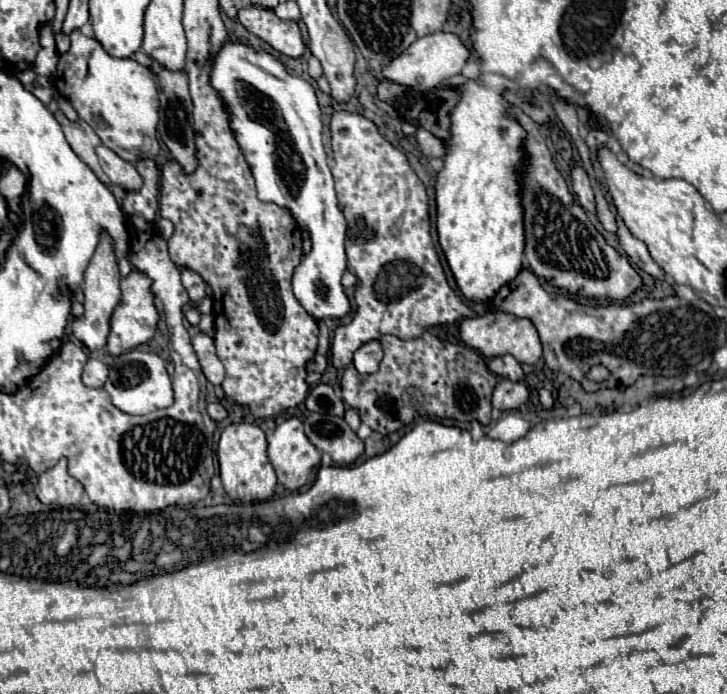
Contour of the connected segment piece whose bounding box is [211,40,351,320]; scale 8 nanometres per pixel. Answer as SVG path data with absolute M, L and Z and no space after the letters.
M227 40L221 52L215 56L211 86L219 90L221 98L227 102L227 110L231 110L231 128L235 130L235 138L251 166L251 172L257 182L259 200L275 202L279 206L287 206L299 224L307 224L313 246L311 252L305 254L301 264L293 274L293 292L301 306L315 318L343 318L351 310L351 302L341 284L343 274L347 272L347 254L345 254L345 230L347 220L337 206L337 194L333 188L333 176L327 166L323 142L321 142L321 110L315 98L315 90L303 78L291 76L285 66L275 60L271 54L237 44Z

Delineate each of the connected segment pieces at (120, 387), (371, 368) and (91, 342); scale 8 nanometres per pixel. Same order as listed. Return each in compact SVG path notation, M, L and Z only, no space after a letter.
M129 350L121 356L115 356L103 390L109 394L111 404L117 410L133 416L151 414L155 410L171 406L173 402L173 388L171 388L171 378L165 370L165 362L157 354L143 350Z
M371 340L355 352L353 364L361 374L373 374L379 368L381 358L383 358L383 348L381 348L379 340Z
M103 230L101 232L101 240L97 244L97 250L85 270L85 282L83 282L83 294L85 294L85 312L83 316L75 318L73 322L73 336L83 342L89 350L99 350L105 346L107 342L107 334L109 334L109 318L113 308L117 306L119 298L121 298L121 290L119 290L119 266L117 266L117 258L115 258L115 250L113 250L113 238Z

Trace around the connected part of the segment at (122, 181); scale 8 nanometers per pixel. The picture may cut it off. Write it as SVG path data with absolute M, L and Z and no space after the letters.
M97 146L95 152L99 156L99 164L103 172L111 178L113 184L121 186L123 190L133 190L133 192L143 186L143 178L131 162L121 160L113 150L107 150L105 146Z

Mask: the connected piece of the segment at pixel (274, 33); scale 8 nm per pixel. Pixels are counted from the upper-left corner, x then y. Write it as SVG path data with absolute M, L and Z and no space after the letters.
M257 6L239 10L239 22L251 34L265 40L279 54L285 54L289 58L301 58L305 52L299 26L295 22L279 20L273 10L263 10Z

